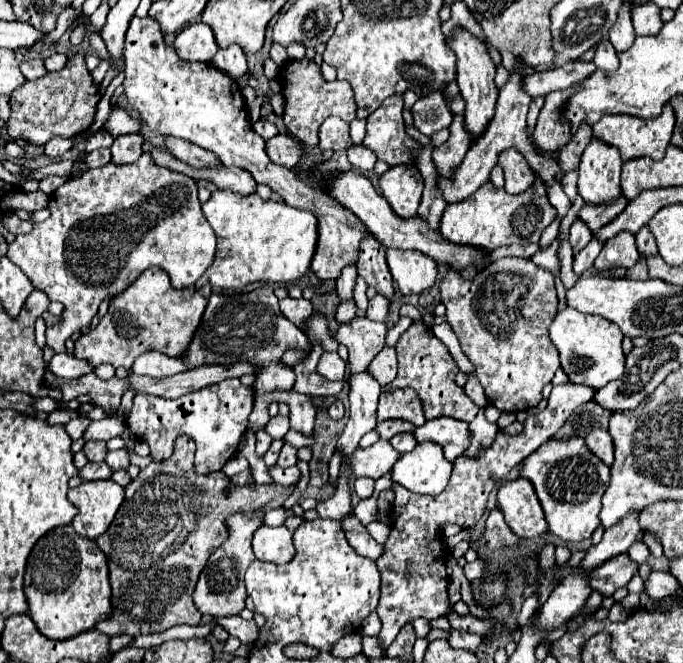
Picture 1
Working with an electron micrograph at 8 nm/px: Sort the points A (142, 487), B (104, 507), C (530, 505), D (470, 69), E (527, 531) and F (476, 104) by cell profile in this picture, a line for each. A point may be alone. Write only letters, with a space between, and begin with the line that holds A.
A
B
C E
D F

